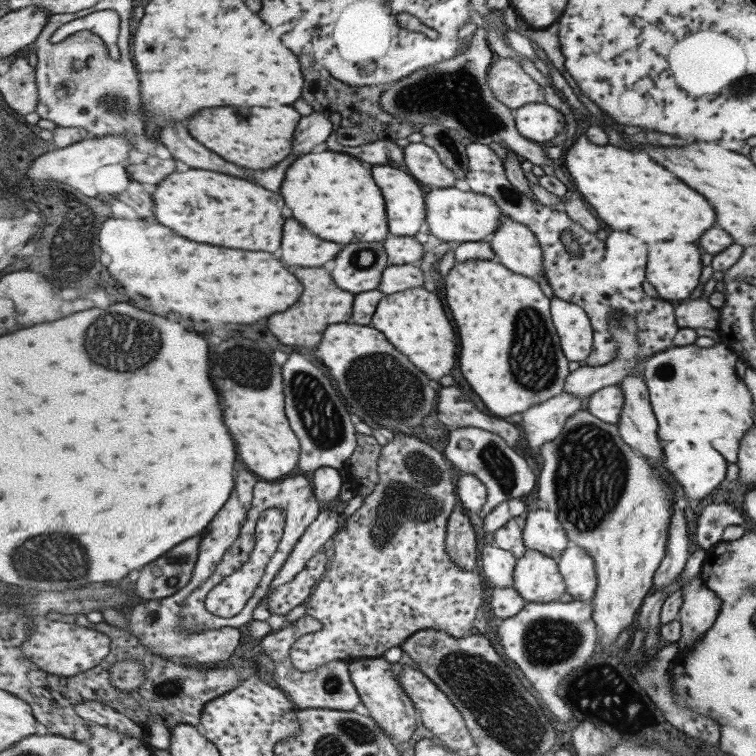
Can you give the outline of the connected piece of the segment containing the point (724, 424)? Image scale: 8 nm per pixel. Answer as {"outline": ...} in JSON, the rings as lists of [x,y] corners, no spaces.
{"outline":[[[695,343],[687,346],[673,346],[657,353],[646,360],[643,377],[649,382],[653,410],[659,418],[659,436],[661,440],[677,442],[687,448],[701,448],[719,452],[727,462],[736,462],[735,450],[739,448],[739,438],[743,438],[749,429],[753,428],[753,404],[747,387],[735,376],[735,362],[737,356],[729,352],[725,345],[716,343],[710,347],[699,347]]]}

